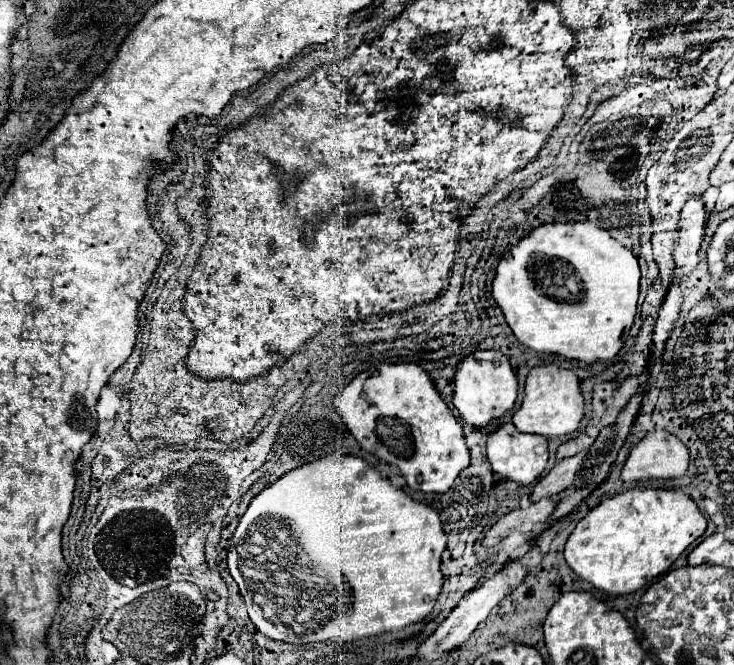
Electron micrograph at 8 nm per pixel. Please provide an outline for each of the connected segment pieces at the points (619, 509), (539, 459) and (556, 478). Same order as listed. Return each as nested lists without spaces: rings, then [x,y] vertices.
[[[635,487],[603,499],[577,523],[565,545],[565,559],[579,577],[597,589],[611,595],[633,593],[663,575],[705,529],[707,519],[687,493]]]
[[[513,423],[499,425],[487,437],[489,463],[491,463],[493,471],[503,479],[511,479],[511,481],[517,481],[517,483],[523,483],[523,485],[533,483],[543,473],[543,469],[547,465],[547,455],[549,455],[549,451],[547,451],[547,439],[545,437],[519,433]]]
[[[579,453],[575,457],[569,457],[569,459],[563,459],[561,463],[557,463],[533,489],[531,493],[531,501],[539,501],[543,497],[551,497],[551,495],[557,495],[561,493],[565,487],[571,485],[571,479],[575,479],[575,471],[577,467],[583,463],[583,455],[587,453]]]

